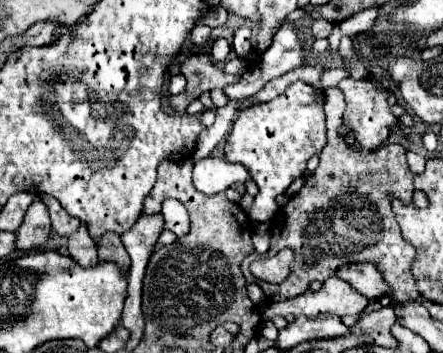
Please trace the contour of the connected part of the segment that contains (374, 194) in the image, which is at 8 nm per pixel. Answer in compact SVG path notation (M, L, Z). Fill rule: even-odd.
M338 87L326 89L326 125L328 125L328 143L322 149L320 155L320 165L314 171L314 175L304 183L304 187L300 189L300 193L296 197L292 197L284 207L278 209L278 213L274 215L274 221L270 221L270 233L272 233L272 241L270 241L270 249L266 255L258 255L252 253L246 257L246 261L242 261L242 273L248 281L256 283L264 295L266 301L286 301L286 299L294 299L302 293L306 293L308 283L318 279L320 283L324 283L328 277L332 277L336 273L338 267L350 263L350 261L372 261L378 271L384 275L386 283L392 287L396 301L408 301L408 299L420 299L420 293L414 285L414 277L412 277L412 261L416 257L416 249L412 245L408 245L402 239L402 233L398 229L398 223L394 219L392 213L392 199L402 199L402 201L410 201L410 191L412 191L412 171L408 169L406 163L406 149L402 145L382 145L376 151L370 153L362 153L362 151L354 151L352 147L346 145L344 139L338 137L336 129L342 123L342 113L344 113L344 95ZM290 247L294 251L294 263L290 265L290 275L286 281L282 281L280 285L274 283L266 283L260 281L256 277L252 277L252 273L248 271L250 263L258 257L272 257L276 255L280 249ZM304 257L316 257L318 265L316 267L306 267L304 265Z

